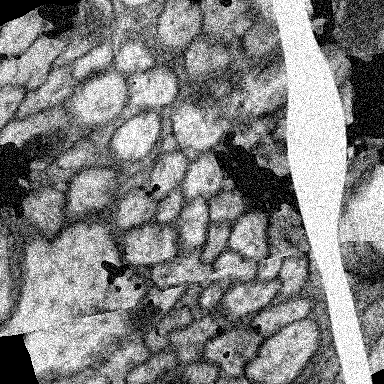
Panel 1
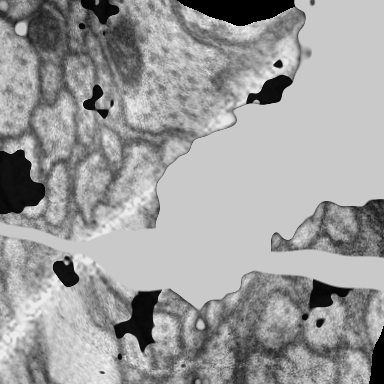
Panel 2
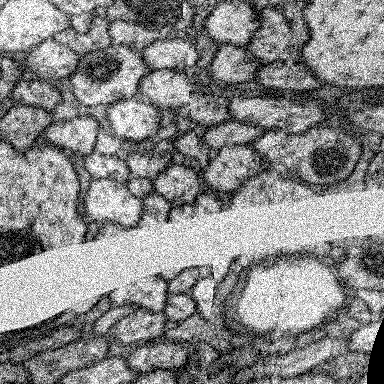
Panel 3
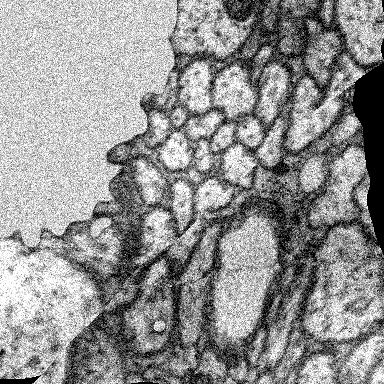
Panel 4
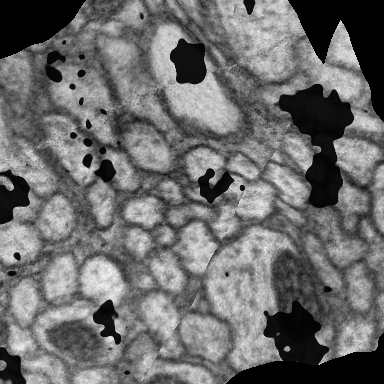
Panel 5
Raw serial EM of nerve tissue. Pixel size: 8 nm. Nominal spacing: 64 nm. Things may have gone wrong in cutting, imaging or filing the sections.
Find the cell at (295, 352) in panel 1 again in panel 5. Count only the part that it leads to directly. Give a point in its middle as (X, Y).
(356, 157)

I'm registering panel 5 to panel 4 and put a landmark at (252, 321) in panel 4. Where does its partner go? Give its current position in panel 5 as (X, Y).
(180, 33)

